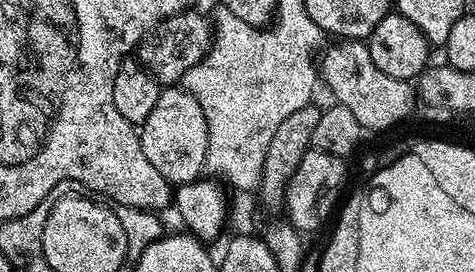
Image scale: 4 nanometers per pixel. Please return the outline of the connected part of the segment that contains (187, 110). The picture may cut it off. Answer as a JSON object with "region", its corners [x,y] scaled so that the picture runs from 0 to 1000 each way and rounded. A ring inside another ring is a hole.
{"region":[[[352,313],[322,386],[322,415],[291,471],[297,548],[314,577],[314,607],[339,636],[362,680],[406,673],[429,640],[434,607],[434,537],[440,485],[434,474],[432,419],[415,357],[385,331],[377,313]]]}

